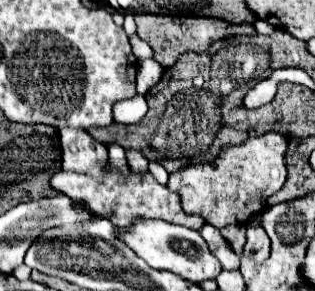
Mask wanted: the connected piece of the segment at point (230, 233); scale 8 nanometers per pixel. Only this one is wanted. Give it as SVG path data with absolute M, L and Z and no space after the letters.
M229 225L229 227L221 229L221 235L225 239L229 239L233 251L237 251L241 255L241 249L243 249L246 241L246 227L243 225Z

